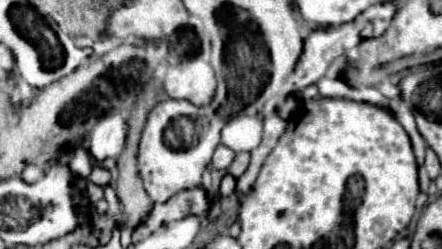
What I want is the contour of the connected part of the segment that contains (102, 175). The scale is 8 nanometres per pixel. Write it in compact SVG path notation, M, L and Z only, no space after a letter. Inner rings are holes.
M96 165L96 167L92 169L92 173L88 175L88 181L94 183L94 185L98 185L98 187L104 187L106 183L110 183L110 173L108 173L104 167Z

